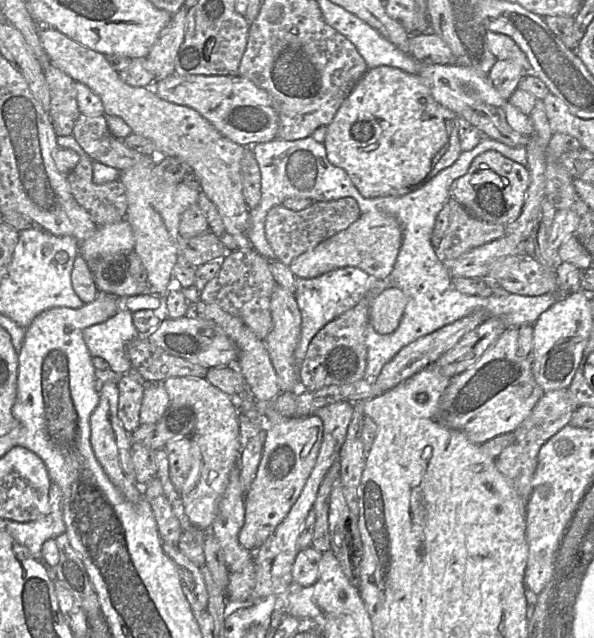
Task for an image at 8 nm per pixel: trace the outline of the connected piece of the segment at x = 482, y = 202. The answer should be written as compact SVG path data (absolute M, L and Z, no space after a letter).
M486 151L474 158L467 173L452 183L450 197L476 218L507 226L519 217L529 184L530 176L525 166L496 151Z

